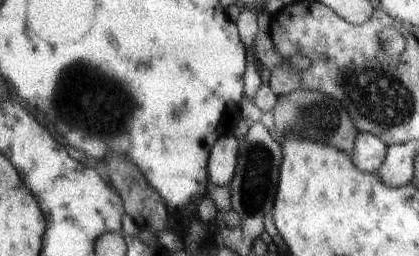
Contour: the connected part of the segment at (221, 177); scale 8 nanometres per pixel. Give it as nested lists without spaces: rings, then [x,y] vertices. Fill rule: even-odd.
[[[234,133],[222,136],[212,150],[210,158],[210,180],[216,186],[231,187],[237,172],[240,140]]]

